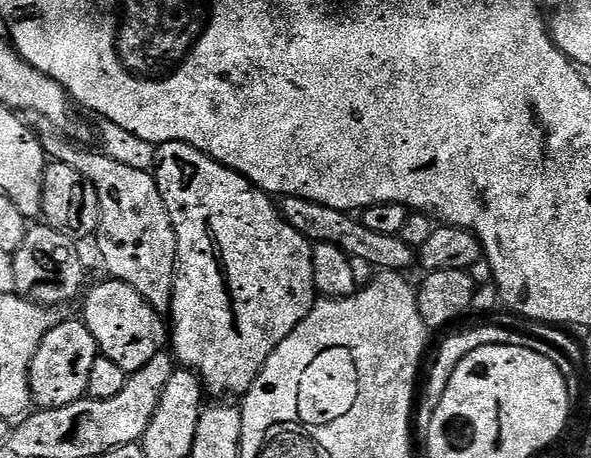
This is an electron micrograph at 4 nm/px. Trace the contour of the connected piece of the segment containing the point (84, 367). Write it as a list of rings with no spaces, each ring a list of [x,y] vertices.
[[[60,320],[47,332],[45,339],[41,339],[41,347],[37,347],[37,355],[33,355],[29,371],[32,402],[39,409],[56,409],[83,400],[89,383],[89,370],[98,356],[99,348],[82,320]]]

